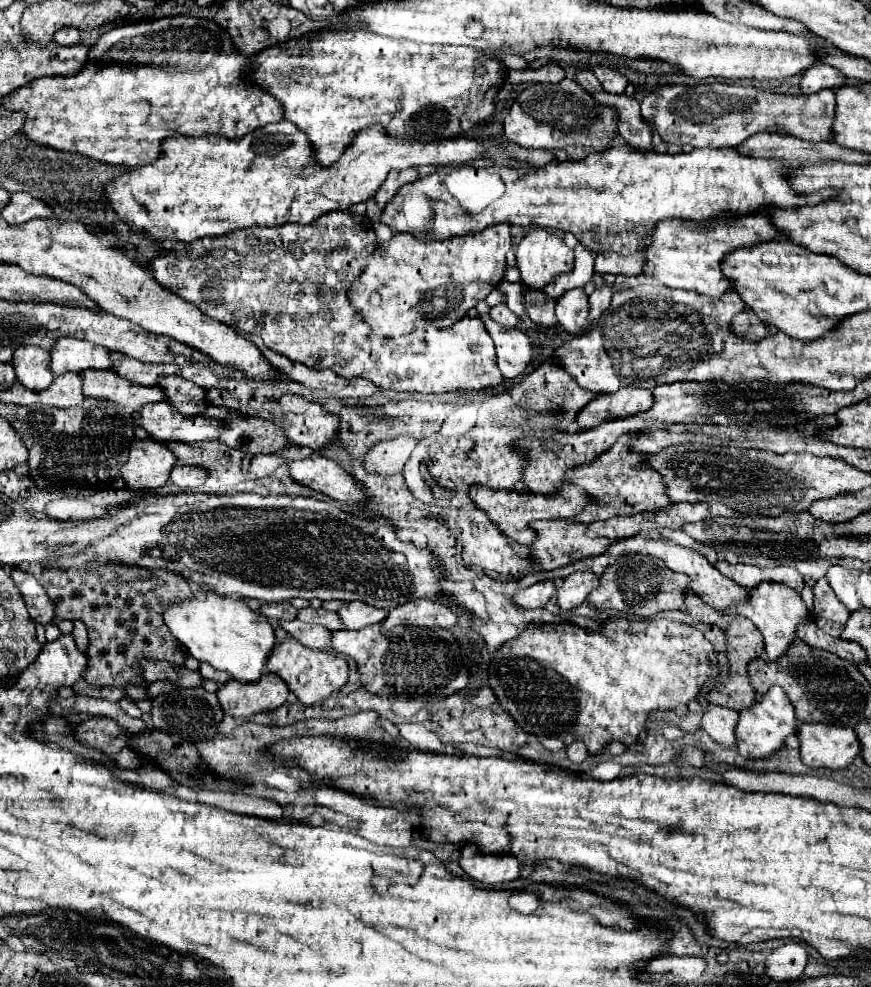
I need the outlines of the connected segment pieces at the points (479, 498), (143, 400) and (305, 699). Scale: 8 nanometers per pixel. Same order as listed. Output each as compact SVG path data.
M563 483L561 491L557 491L555 495L539 495L539 493L531 493L531 491L503 491L503 489L489 489L489 487L481 487L481 485L471 485L469 489L469 497L471 501L477 505L477 509L485 511L487 517L499 527L499 531L521 543L521 545L531 545L535 533L529 529L529 523L531 521L537 521L537 519L559 519L559 517L569 517L569 511L575 507L581 507L589 501L589 495L573 485L573 483Z
M87 369L83 373L83 387L89 397L101 397L121 403L123 407L135 411L141 411L149 403L157 403L165 399L165 391L159 385L145 387L135 381L127 381L119 377L115 371L95 371Z
M287 639L281 645L275 645L275 649L269 653L269 659L265 663L265 671L279 675L291 693L305 705L315 705L329 697L333 691L339 691L349 677L347 661L335 653L323 653L315 649L307 649L299 641Z

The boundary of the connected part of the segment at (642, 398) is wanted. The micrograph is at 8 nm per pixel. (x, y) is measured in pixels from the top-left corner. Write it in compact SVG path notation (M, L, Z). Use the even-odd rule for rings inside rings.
M629 387L619 389L617 393L603 393L597 395L589 405L585 405L579 415L577 423L581 429L593 429L601 421L609 419L623 419L641 411L647 411L653 405L653 393L649 389Z

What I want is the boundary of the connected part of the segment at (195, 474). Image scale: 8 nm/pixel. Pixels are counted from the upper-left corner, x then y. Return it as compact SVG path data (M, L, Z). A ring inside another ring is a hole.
M175 465L171 471L171 481L181 487L189 487L193 481L203 481L209 477L209 471L199 465Z

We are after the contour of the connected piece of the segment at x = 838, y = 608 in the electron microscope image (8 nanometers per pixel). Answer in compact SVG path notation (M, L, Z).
M819 579L813 587L815 593L815 619L821 631L837 637L845 625L845 621L849 619L849 609L845 609L845 605L841 605L841 601L837 601L833 589L829 589L829 583L823 579Z

